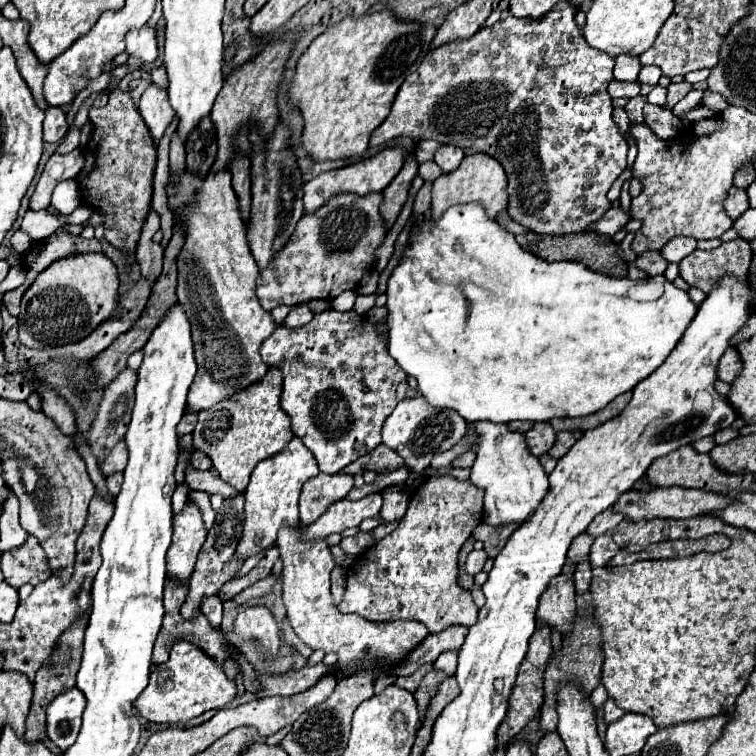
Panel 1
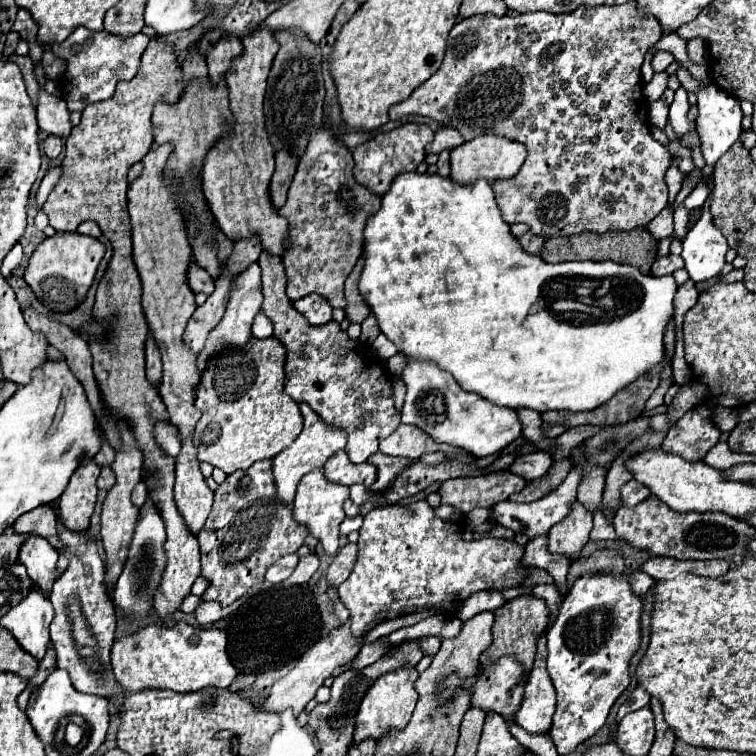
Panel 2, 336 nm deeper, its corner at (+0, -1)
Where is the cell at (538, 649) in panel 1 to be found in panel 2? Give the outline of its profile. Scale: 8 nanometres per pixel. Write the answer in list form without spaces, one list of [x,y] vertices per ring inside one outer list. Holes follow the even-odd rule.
[[[521,595],[511,601],[507,601],[503,607],[495,609],[495,625],[493,625],[493,643],[481,653],[481,663],[491,665],[501,655],[517,655],[525,669],[529,671],[533,667],[535,651],[537,651],[537,639],[541,633],[547,631],[547,605],[543,599],[533,595]]]

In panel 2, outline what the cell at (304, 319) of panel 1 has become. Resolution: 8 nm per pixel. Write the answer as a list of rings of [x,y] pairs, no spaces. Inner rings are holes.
[[[307,295],[293,303],[295,309],[311,323],[311,325],[325,325],[331,321],[331,305],[319,295]]]

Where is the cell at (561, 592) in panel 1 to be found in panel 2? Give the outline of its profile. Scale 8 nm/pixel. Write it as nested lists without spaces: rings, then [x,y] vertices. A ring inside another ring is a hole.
[[[573,501],[569,515],[549,529],[549,551],[563,553],[571,559],[585,547],[593,527],[593,513],[583,509],[579,501]]]

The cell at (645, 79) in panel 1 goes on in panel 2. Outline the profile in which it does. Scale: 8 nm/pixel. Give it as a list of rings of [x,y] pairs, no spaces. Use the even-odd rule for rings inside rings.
[[[657,51],[655,57],[653,57],[653,63],[651,63],[651,65],[653,65],[653,71],[655,71],[655,73],[665,71],[665,69],[673,63],[673,59],[675,59],[675,57],[673,57],[669,51]]]

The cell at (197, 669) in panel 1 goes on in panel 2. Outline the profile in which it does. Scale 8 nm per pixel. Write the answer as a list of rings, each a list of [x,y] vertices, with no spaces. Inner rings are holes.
[[[185,621],[173,625],[149,623],[113,643],[111,663],[117,681],[129,691],[171,689],[179,693],[203,687],[229,687],[237,669],[227,657],[227,637],[219,629],[201,629]]]

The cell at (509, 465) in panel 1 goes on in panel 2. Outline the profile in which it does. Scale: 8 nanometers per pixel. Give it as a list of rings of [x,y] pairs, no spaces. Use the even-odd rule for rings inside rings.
[[[407,357],[407,365],[401,373],[407,387],[405,405],[401,411],[401,423],[423,429],[438,443],[447,443],[471,451],[475,457],[487,457],[501,447],[509,447],[521,437],[521,425],[513,409],[499,407],[479,393],[463,391],[453,375],[431,361]]]

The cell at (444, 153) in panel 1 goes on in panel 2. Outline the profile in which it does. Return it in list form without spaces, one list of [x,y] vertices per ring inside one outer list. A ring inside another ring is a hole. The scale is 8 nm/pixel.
[[[443,127],[435,133],[435,139],[425,147],[427,153],[441,153],[445,149],[453,149],[457,145],[461,145],[465,139],[459,135],[457,129],[453,127]]]

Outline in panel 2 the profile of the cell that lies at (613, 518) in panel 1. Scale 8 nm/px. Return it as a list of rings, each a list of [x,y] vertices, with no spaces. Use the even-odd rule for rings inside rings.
[[[631,479],[629,483],[625,483],[621,487],[621,499],[623,499],[623,505],[627,505],[627,507],[637,505],[639,501],[647,499],[647,495],[651,495],[651,491],[645,485],[639,485],[635,479]]]

